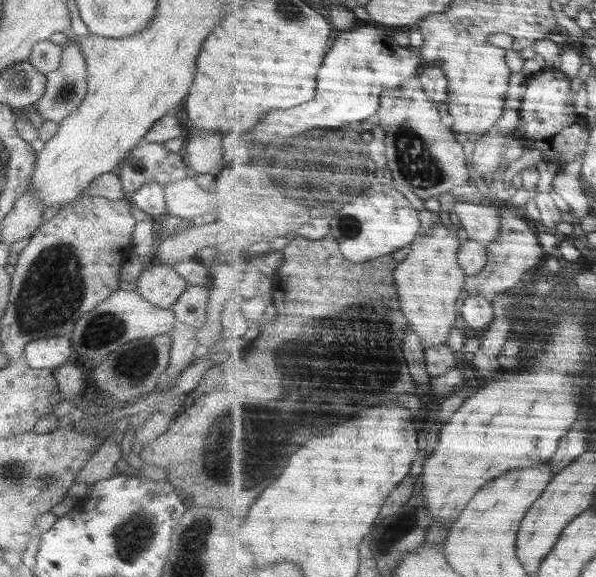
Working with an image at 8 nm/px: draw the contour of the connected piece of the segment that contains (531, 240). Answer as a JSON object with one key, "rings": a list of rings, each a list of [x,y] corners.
{"rings":[[[509,208],[501,209],[502,213],[502,234],[500,240],[489,245],[487,266],[477,274],[466,279],[466,290],[469,296],[483,296],[489,298],[491,302],[515,288],[522,288],[527,282],[529,274],[542,265],[541,258],[544,258],[545,251],[539,238],[534,232],[533,226],[529,224],[529,219],[521,217],[517,212],[511,212]]]}

